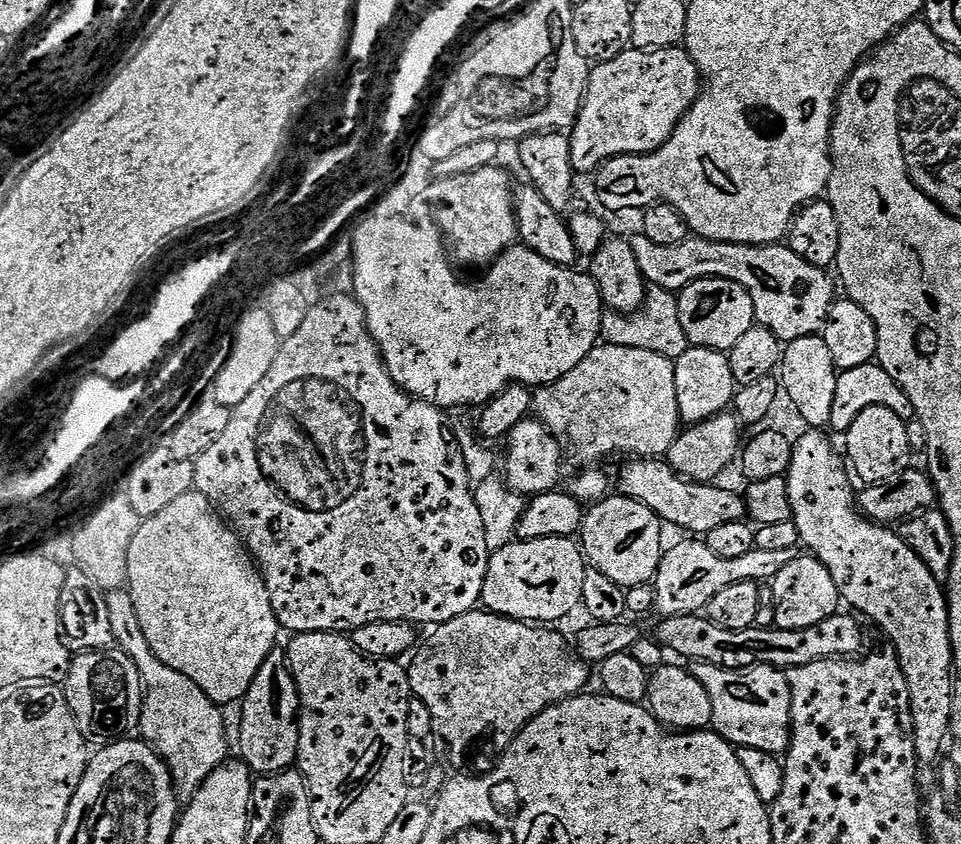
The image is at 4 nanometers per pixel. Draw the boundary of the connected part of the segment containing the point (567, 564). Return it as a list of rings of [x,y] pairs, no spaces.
[[[575,539],[516,540],[488,557],[486,582],[480,595],[483,607],[500,616],[525,622],[552,622],[581,607],[586,557]]]

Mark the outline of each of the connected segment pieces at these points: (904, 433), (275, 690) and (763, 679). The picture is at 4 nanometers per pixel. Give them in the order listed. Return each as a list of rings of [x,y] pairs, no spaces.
[[[872,405],[858,414],[846,433],[846,456],[855,479],[864,480],[863,483],[869,485],[881,484],[901,476],[909,467],[908,459],[912,456],[912,440],[908,437],[908,428],[906,421],[885,405]]]
[[[277,646],[262,662],[254,682],[248,688],[242,701],[244,709],[240,712],[240,752],[245,764],[256,774],[271,774],[291,769],[297,763],[300,751],[298,738],[300,737],[300,693],[296,690],[296,679],[292,677],[292,670],[288,667],[288,657],[283,647]]]
[[[697,663],[696,677],[710,694],[711,727],[729,744],[773,754],[787,753],[792,743],[792,691],[787,675],[770,666],[729,670]]]

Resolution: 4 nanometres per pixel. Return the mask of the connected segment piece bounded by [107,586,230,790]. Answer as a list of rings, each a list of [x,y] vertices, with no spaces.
[[[124,586],[113,588],[116,589],[107,593],[111,639],[116,639],[120,643],[117,645],[122,646],[123,651],[131,656],[146,685],[139,731],[143,739],[168,761],[175,783],[181,789],[195,790],[230,756],[224,720],[220,717],[221,709],[213,704],[210,697],[193,680],[178,674],[156,657],[138,622],[131,592]]]

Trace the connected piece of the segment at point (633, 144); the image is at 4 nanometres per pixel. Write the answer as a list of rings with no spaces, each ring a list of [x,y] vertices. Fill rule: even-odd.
[[[680,46],[663,48],[657,52],[644,52],[640,48],[629,47],[628,51],[618,54],[618,58],[595,65],[588,74],[588,89],[584,92],[584,104],[570,129],[573,172],[592,174],[607,160],[655,152],[671,138],[676,127],[680,125],[680,119],[687,114],[701,91],[700,71],[697,70],[690,54]]]

